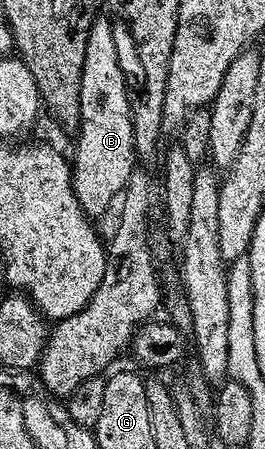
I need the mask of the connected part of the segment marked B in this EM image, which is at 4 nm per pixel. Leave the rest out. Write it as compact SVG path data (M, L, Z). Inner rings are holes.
M104 18L94 20L86 43L80 86L80 126L74 135L76 160L73 158L70 163L74 193L89 217L106 214L108 206L121 198L138 163L128 87L124 84L123 69L116 64L112 23Z

